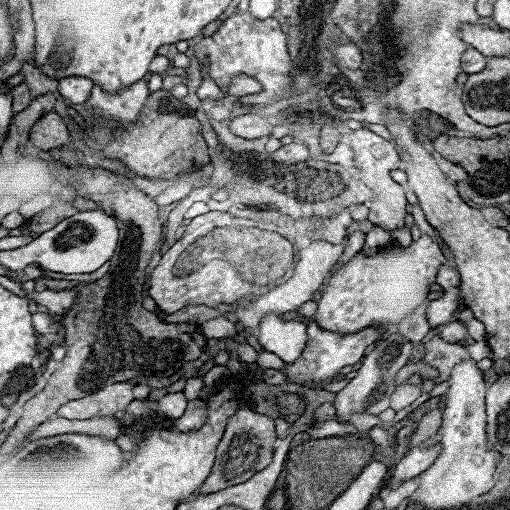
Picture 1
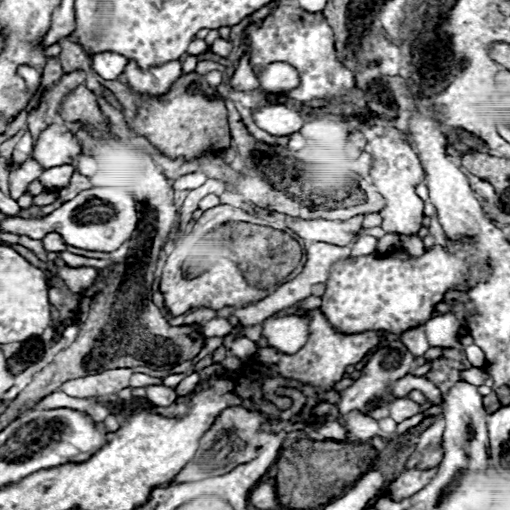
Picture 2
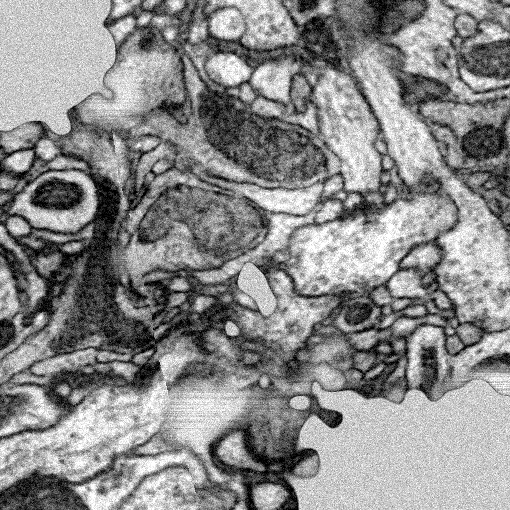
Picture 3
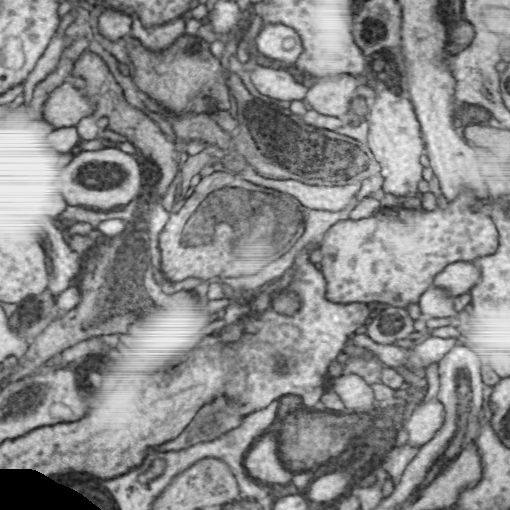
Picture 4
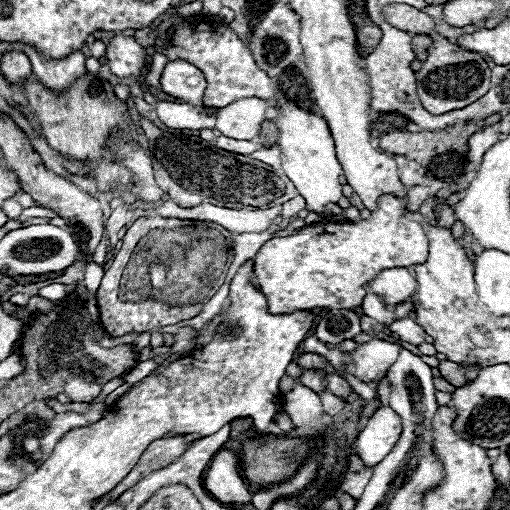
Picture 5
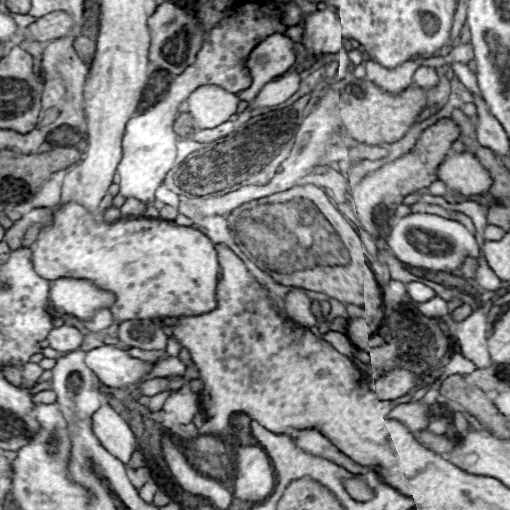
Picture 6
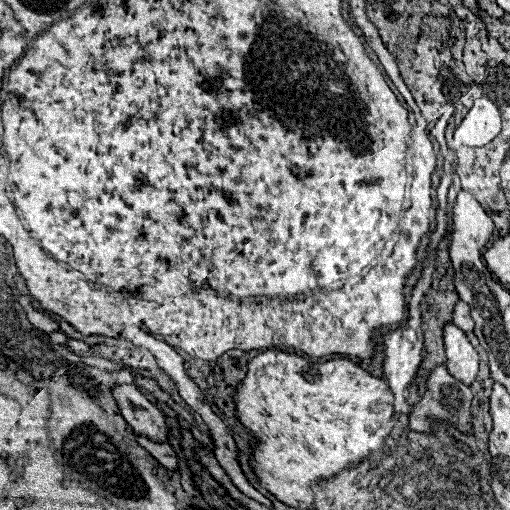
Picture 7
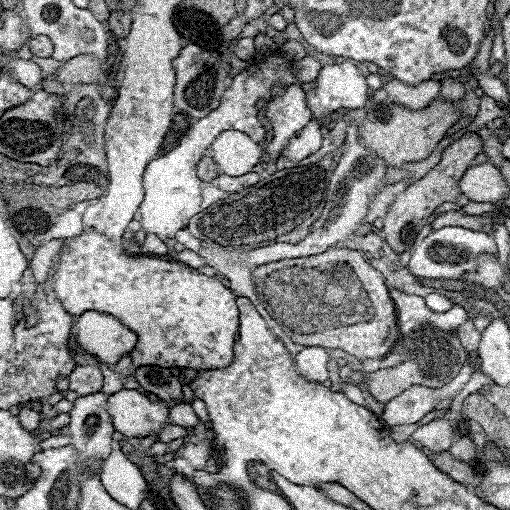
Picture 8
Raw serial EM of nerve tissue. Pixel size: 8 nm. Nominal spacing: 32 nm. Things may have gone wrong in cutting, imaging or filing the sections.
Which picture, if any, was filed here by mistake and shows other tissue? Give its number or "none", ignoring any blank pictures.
7

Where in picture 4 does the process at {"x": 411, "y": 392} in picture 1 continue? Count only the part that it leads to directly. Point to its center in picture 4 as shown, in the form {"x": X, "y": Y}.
{"x": 390, "y": 377}

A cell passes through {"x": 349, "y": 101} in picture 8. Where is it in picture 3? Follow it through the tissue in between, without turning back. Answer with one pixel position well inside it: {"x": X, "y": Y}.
{"x": 176, "y": 1}

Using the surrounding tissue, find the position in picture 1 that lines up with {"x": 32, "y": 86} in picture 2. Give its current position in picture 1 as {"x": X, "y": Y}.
{"x": 3, "y": 118}

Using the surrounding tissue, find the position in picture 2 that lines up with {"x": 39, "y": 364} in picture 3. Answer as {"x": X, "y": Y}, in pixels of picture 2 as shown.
{"x": 72, "y": 385}

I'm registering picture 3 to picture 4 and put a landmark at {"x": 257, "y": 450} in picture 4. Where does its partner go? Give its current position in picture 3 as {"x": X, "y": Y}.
{"x": 228, "y": 438}

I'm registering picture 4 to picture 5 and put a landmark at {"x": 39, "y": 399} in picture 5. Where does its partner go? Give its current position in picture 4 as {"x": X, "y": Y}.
{"x": 101, "y": 335}

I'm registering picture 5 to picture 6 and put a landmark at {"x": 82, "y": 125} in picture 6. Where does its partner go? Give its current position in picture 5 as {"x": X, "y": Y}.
{"x": 375, "y": 115}

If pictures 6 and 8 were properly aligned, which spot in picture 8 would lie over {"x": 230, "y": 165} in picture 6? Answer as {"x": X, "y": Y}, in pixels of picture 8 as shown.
{"x": 258, "y": 219}

